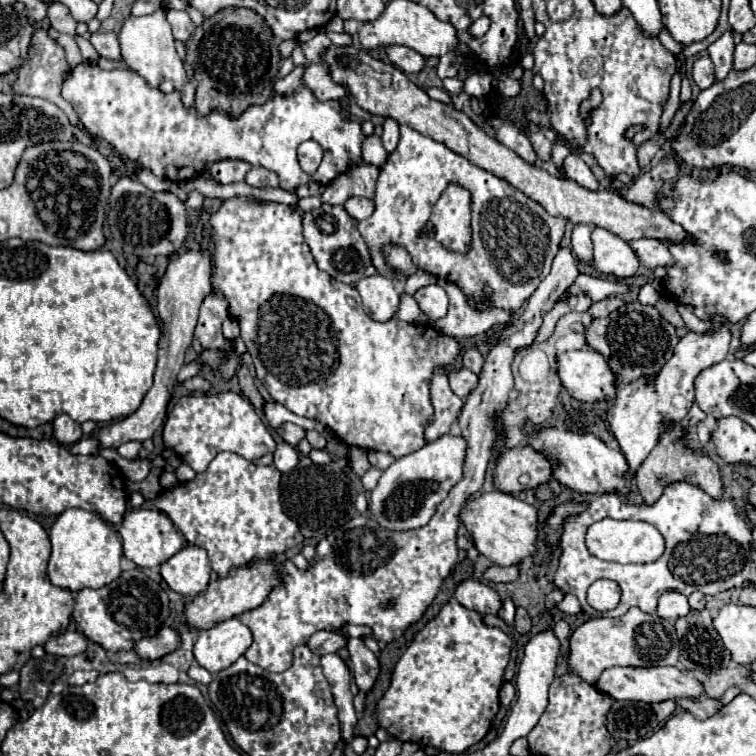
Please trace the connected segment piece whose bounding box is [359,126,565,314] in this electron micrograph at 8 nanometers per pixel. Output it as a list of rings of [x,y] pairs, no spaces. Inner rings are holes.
[[[401,126],[399,146],[381,166],[375,190],[375,212],[359,222],[359,232],[381,276],[399,282],[407,280],[407,276],[391,268],[383,256],[385,246],[401,246],[409,252],[417,268],[441,280],[451,280],[475,304],[489,304],[491,308],[515,314],[551,270],[565,232],[565,220],[551,216],[541,204],[491,172],[469,164],[445,144],[421,136],[409,126]],[[447,184],[459,184],[471,194],[471,248],[467,252],[449,252],[437,240],[423,234],[431,210]],[[485,288],[491,288],[491,296]]]

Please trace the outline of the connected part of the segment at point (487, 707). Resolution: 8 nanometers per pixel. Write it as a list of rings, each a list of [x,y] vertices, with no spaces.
[[[451,598],[435,620],[429,620],[421,634],[413,638],[409,648],[395,664],[389,690],[377,704],[379,726],[401,742],[429,744],[451,754],[467,752],[485,738],[499,710],[499,690],[503,686],[503,674],[509,662],[509,646],[511,640],[503,630],[485,626],[479,612],[469,610]]]

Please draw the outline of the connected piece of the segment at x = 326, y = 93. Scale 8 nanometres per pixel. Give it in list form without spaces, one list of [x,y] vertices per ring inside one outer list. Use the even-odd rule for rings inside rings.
[[[309,64],[303,74],[303,84],[309,86],[319,100],[341,100],[349,96],[349,88],[343,84],[335,84],[331,80],[331,72],[323,64]]]

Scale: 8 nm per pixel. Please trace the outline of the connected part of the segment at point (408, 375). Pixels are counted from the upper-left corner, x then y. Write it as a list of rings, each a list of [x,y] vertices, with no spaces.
[[[233,196],[233,198],[225,200],[219,206],[219,210],[211,212],[209,226],[213,230],[211,232],[211,240],[213,240],[213,274],[211,274],[213,292],[221,294],[227,300],[229,314],[241,326],[241,338],[243,338],[243,342],[245,342],[245,346],[247,346],[247,350],[249,350],[249,354],[253,358],[257,378],[265,384],[271,398],[277,400],[279,404],[283,404],[287,410],[291,410],[297,416],[305,416],[309,420],[317,420],[317,422],[325,424],[347,446],[359,446],[363,450],[389,452],[395,458],[401,458],[401,456],[407,456],[407,454],[419,450],[423,446],[423,428],[433,416],[433,406],[431,406],[431,400],[429,400],[431,376],[435,372],[435,366],[445,368],[449,364],[455,364],[455,360],[459,356],[459,342],[455,338],[451,338],[451,336],[439,334],[433,326],[407,324],[407,322],[401,322],[397,318],[391,318],[389,322],[383,322],[383,324],[371,320],[365,314],[363,306],[361,306],[359,292],[357,292],[355,286],[343,284],[343,282],[331,278],[327,272],[321,272],[317,268],[317,264],[315,264],[315,260],[311,256],[311,250],[305,244],[305,238],[301,234],[301,212],[297,208],[293,208],[293,206],[275,204],[275,202],[267,202],[267,200],[253,198],[253,196]]]

